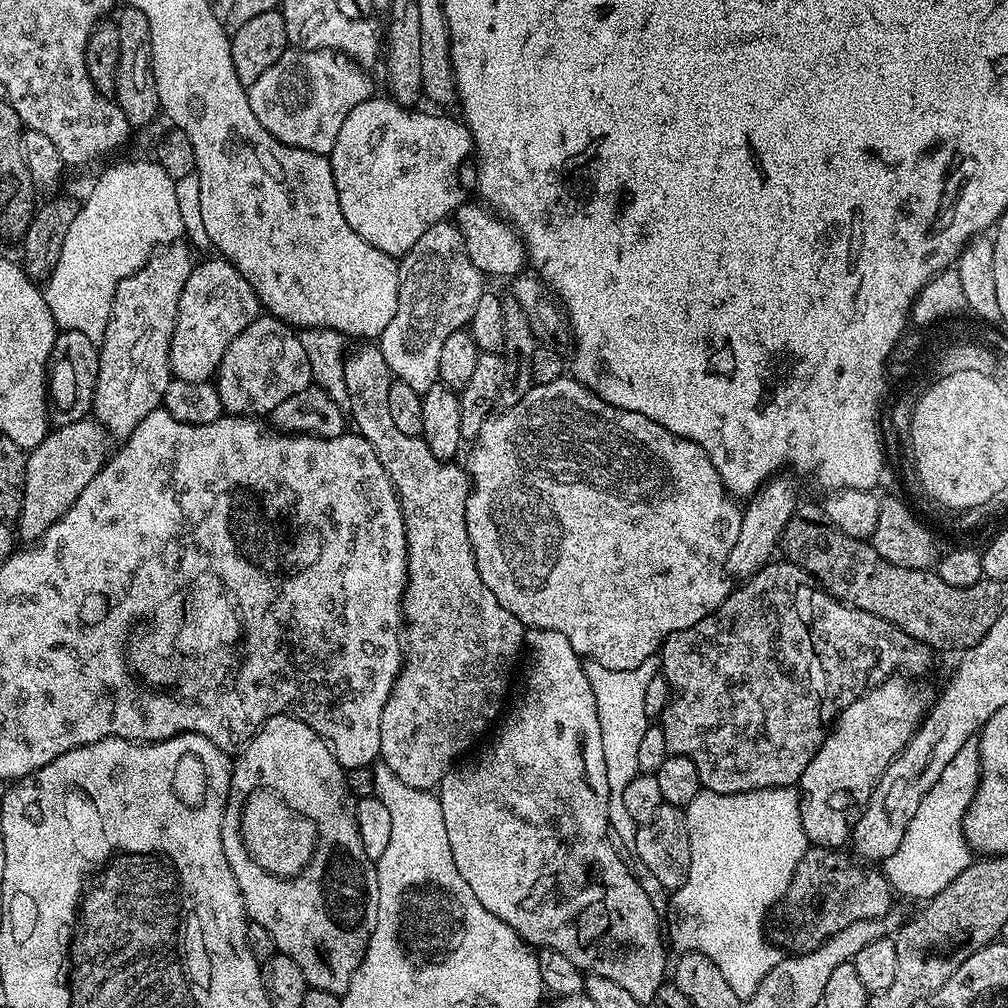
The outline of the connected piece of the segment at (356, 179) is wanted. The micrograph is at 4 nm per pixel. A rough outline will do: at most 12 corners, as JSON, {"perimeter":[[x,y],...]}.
{"perimeter":[[374,94],[330,153],[342,218],[405,256],[465,203],[467,124]]}

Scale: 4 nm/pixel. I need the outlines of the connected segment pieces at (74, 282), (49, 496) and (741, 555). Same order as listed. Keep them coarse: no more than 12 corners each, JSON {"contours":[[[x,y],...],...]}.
{"contours":[[[155,159],[106,169],[42,284],[99,346],[114,290],[183,231]],[[92,418],[57,425],[27,455],[14,528],[40,540],[104,468]],[[777,474],[743,509],[728,575],[750,577],[775,557],[798,507]]]}

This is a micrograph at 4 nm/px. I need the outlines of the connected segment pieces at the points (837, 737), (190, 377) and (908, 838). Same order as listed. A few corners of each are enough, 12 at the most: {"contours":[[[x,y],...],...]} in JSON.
{"contours":[[[907,675],[839,712],[798,781],[802,830],[843,849],[926,715]],[[229,260],[193,267],[170,342],[177,380],[211,381],[261,315]],[[968,740],[904,835],[897,893],[927,902],[974,859],[964,815],[980,781]]]}

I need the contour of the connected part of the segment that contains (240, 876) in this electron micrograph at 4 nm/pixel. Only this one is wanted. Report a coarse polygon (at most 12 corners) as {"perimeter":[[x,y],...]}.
{"perimeter":[[356,816],[296,882],[222,846],[249,921],[309,988],[343,994],[378,918]]}

